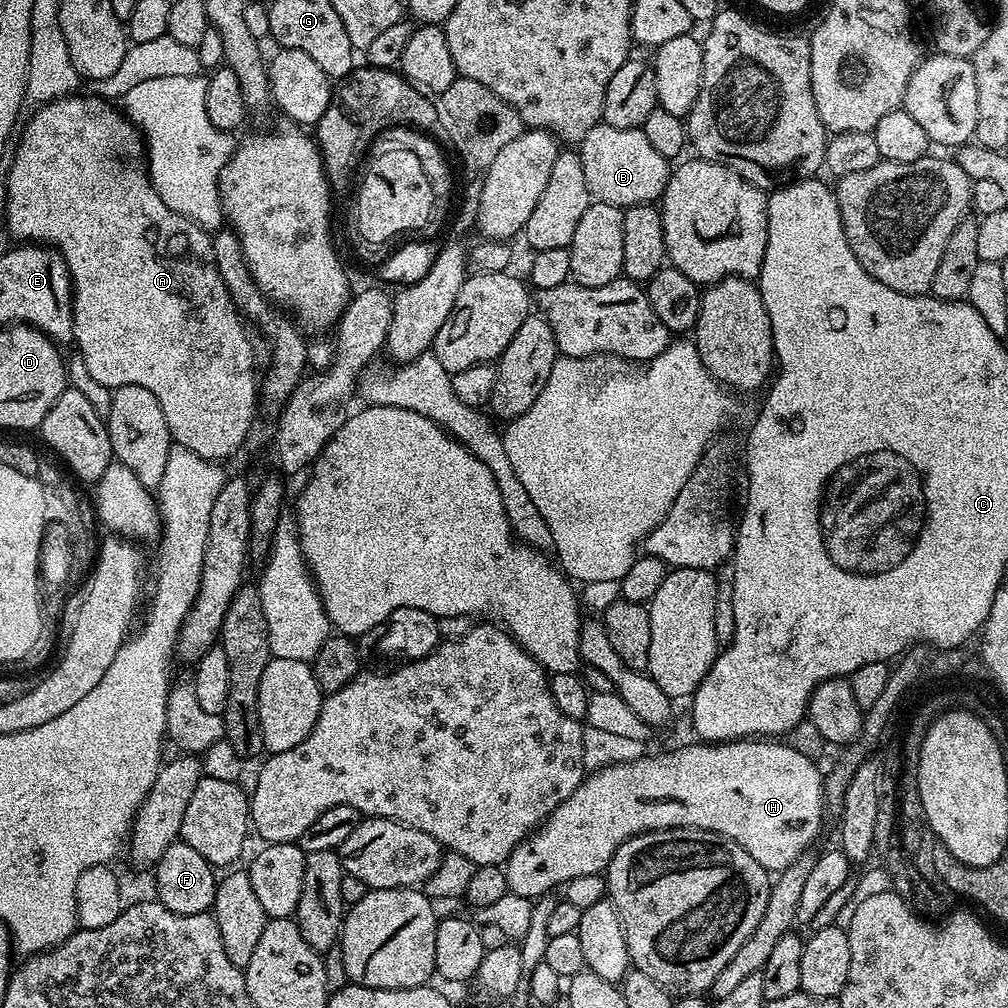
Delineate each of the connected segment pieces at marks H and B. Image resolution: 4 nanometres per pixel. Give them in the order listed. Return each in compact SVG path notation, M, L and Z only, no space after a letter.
M768 738L695 743L661 756L645 754L636 761L589 771L578 790L574 790L562 806L555 808L547 820L509 854L503 869L511 891L529 898L539 897L559 889L570 878L578 878L578 874L603 873L618 846L632 836L660 832L663 828L701 828L716 832L742 846L754 862L772 874L783 872L809 851L808 847L815 842L820 823L826 817L825 777L816 769L812 761L815 759L809 753L799 752L791 743L773 742Z
M603 122L594 126L590 134L581 140L578 151L582 158L582 170L586 173L586 186L593 201L601 200L610 206L620 209L633 208L639 204L650 204L659 201L664 195L670 175L670 162L646 138L643 128L615 128Z

